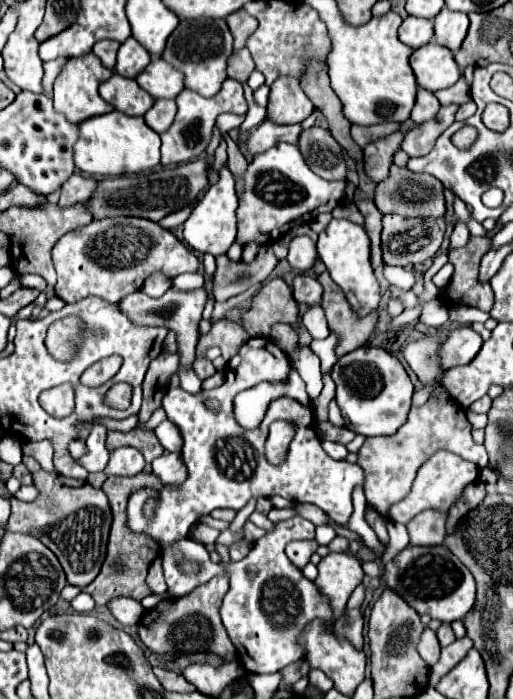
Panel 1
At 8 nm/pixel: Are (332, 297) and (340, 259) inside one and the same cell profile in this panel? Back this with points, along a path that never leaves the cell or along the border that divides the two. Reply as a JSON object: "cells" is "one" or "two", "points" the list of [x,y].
{"cells":"two","points":[[327,270],[331,279],[337,283],[338,288],[345,292],[346,300],[353,306],[355,313],[365,316],[379,308]]}

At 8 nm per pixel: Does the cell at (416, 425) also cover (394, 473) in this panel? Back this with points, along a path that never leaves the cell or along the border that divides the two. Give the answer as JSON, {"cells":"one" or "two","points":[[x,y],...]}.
{"cells":"one","points":[[401,451]]}

